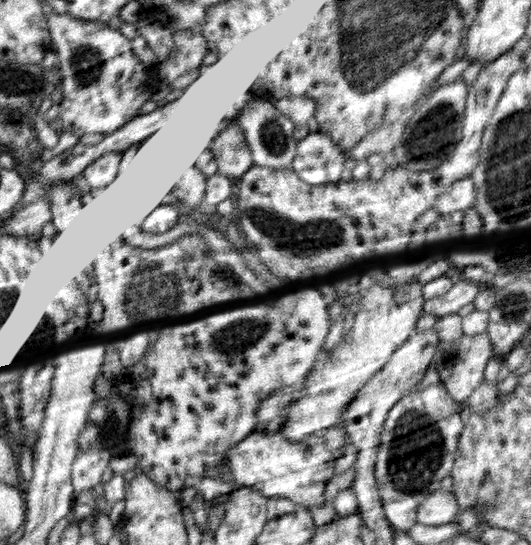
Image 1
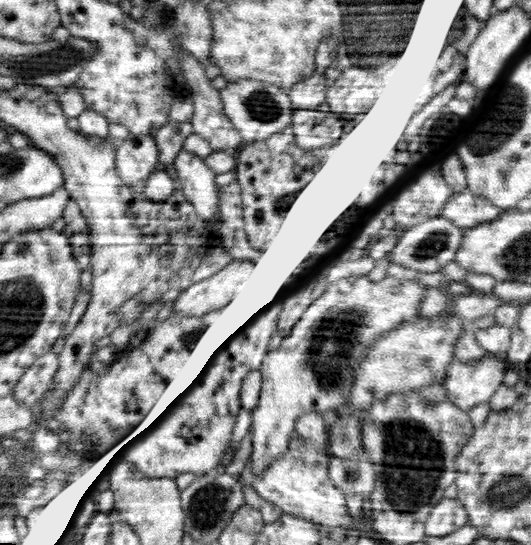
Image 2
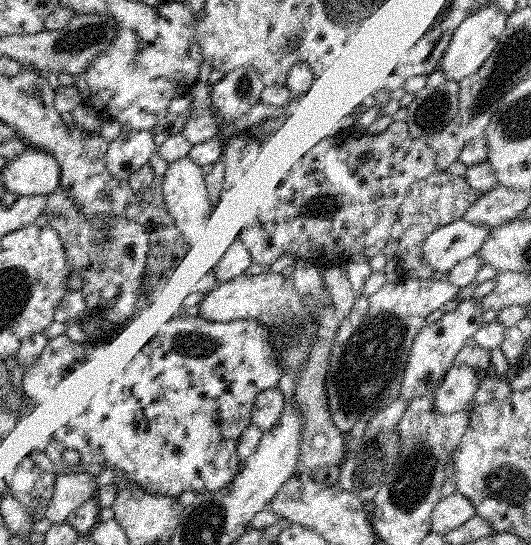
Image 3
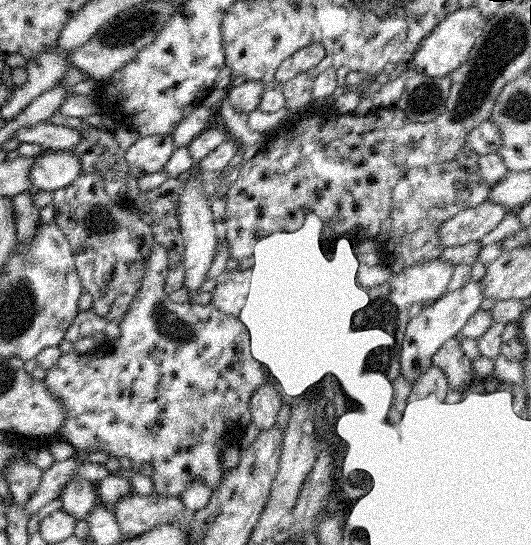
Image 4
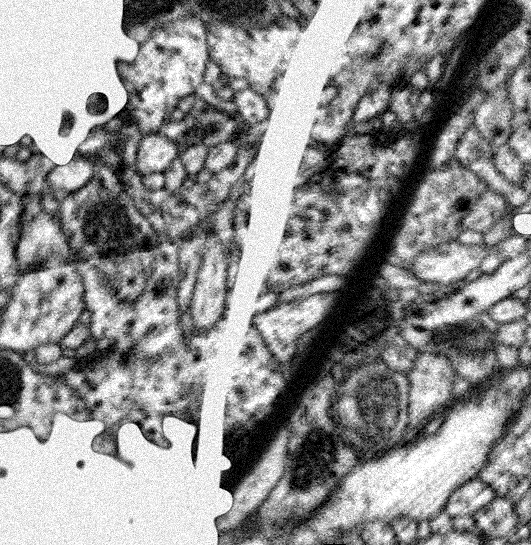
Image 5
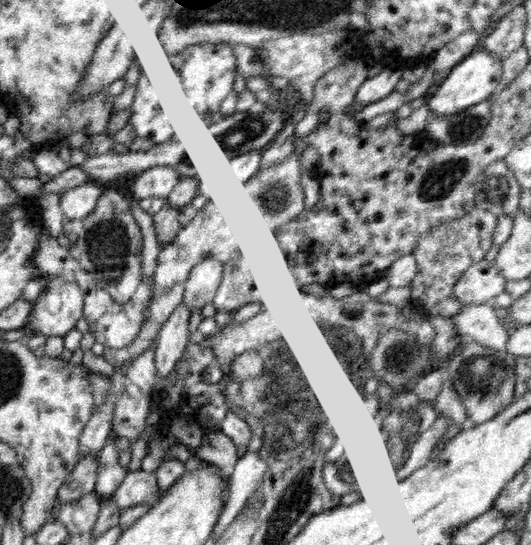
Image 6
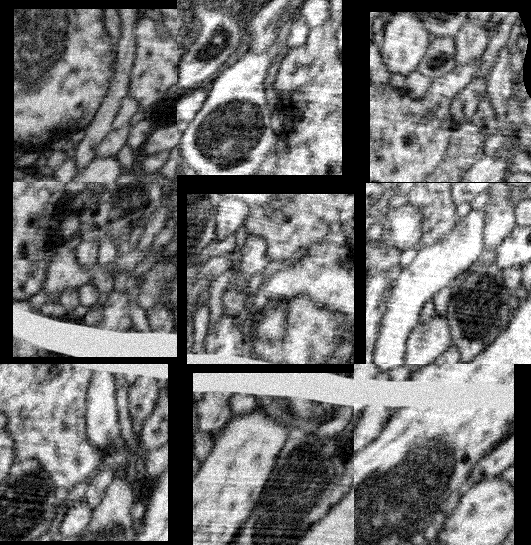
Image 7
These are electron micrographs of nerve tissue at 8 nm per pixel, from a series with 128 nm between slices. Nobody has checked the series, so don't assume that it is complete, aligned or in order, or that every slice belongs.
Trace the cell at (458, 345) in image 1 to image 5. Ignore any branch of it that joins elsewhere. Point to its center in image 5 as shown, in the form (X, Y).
(431, 381)

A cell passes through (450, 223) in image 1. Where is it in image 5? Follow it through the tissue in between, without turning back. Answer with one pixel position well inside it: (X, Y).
(425, 212)

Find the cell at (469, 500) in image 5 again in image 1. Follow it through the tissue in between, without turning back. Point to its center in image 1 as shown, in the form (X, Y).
(440, 508)

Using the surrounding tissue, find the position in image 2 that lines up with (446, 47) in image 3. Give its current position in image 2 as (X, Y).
(460, 64)

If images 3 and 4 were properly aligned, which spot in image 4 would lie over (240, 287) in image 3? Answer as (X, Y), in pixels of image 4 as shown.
(230, 275)

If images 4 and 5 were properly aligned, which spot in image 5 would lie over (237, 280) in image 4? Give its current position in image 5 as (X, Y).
(275, 303)

